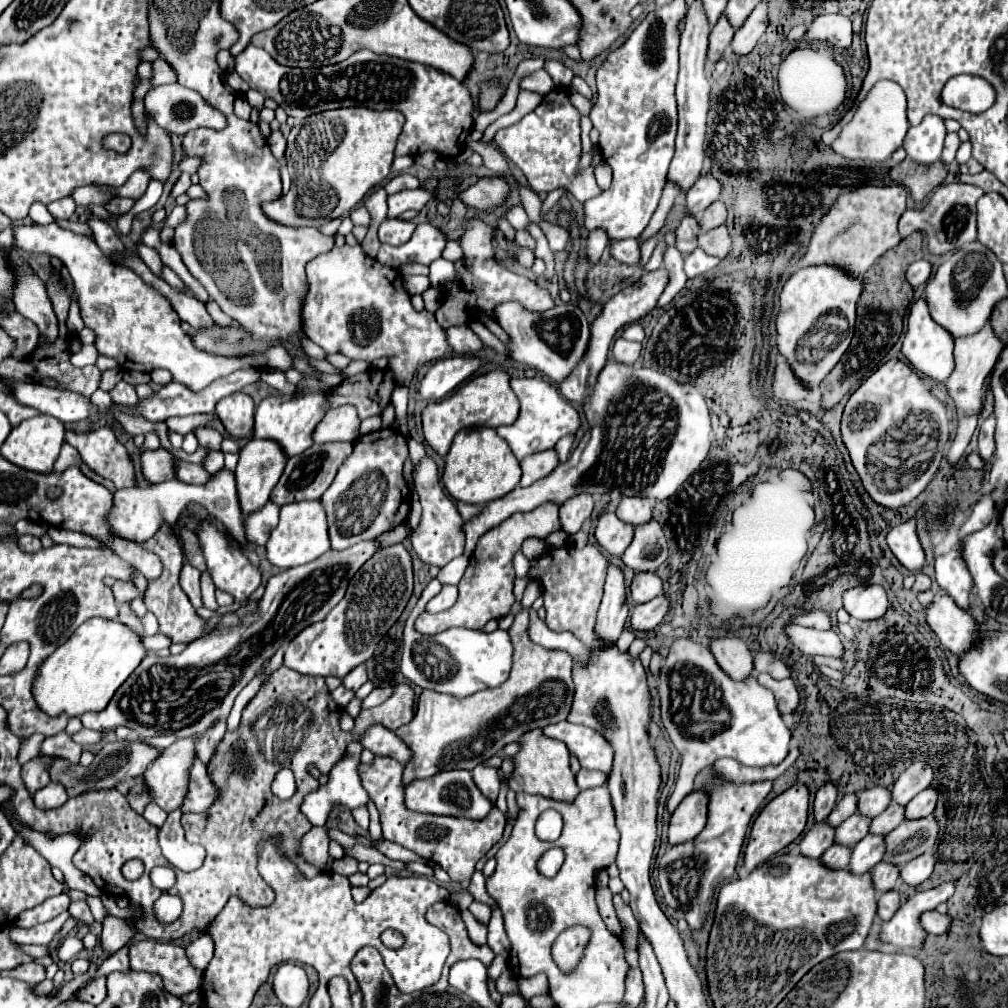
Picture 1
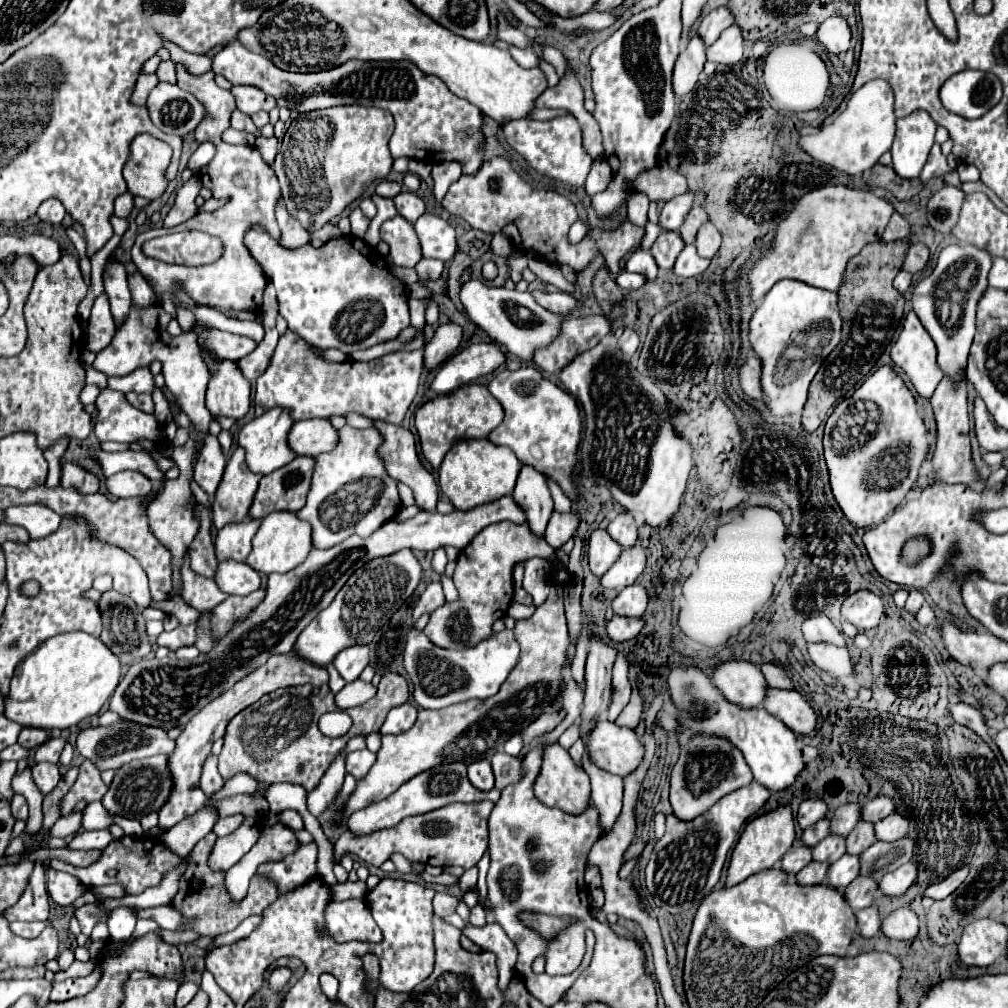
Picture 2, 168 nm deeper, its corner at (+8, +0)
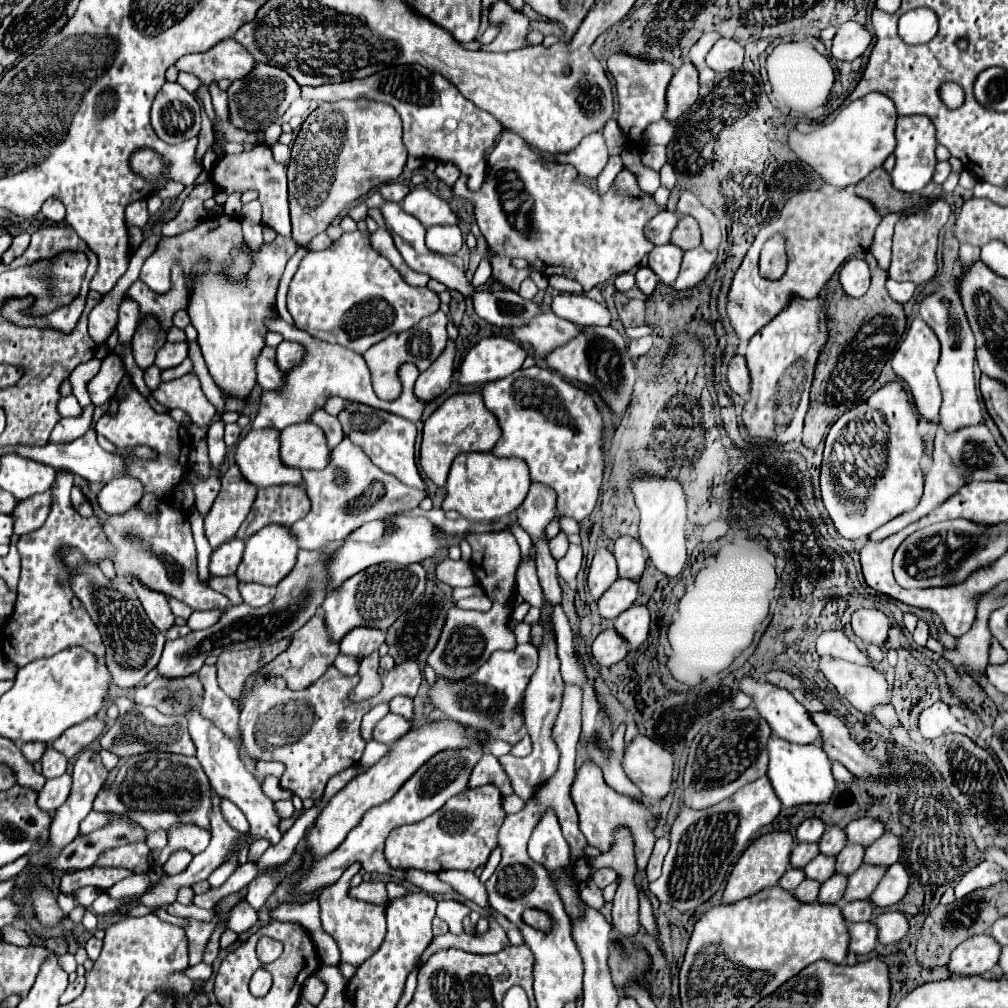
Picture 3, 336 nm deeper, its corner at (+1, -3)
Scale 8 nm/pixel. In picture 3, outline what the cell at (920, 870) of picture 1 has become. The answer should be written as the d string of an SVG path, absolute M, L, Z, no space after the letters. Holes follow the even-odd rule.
M897 862L887 870L883 880L871 894L871 902L881 908L897 904L907 894L907 890L909 890L909 872L901 862Z

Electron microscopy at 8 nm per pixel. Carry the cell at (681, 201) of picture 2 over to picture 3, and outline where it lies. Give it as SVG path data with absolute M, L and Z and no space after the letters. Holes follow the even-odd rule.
M663 210L659 212L645 228L649 240L653 240L653 244L661 246L661 244L669 244L671 240L671 234L673 234L673 228L677 226L677 220L679 220L679 214L677 212L669 212L669 210Z

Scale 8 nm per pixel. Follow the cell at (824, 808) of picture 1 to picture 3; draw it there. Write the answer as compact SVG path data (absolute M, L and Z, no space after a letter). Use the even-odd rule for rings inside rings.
M813 816L813 818L805 818L801 822L795 836L799 842L819 842L823 836L823 830L825 830L825 822L821 818Z

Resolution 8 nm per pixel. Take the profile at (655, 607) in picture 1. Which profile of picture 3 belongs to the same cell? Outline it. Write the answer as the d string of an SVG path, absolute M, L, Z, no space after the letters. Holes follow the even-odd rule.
M613 628L601 632L593 642L593 658L601 666L617 664L619 660L623 660L627 656L627 652L629 650L625 648L625 640L621 640L621 636L617 636L617 632L613 632Z

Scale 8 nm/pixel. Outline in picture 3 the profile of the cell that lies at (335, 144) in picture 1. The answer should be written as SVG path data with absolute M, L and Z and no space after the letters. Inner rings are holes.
M371 100L325 102L303 122L287 168L293 238L305 246L355 200L381 182L397 180L407 162L401 142L401 118L395 108Z

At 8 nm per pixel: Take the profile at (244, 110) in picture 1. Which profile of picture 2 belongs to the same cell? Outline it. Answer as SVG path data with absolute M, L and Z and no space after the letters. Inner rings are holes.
M238 111L232 113L232 127L238 129L238 131L248 131L248 133L252 133L252 135L258 135L258 129L256 129L256 125L252 123L252 119L246 117L244 113L238 113Z

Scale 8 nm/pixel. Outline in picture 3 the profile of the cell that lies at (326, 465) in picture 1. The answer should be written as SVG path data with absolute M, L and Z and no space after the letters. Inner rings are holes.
M283 484L273 488L261 488L237 536L247 540L267 524L291 526L293 522L303 518L309 512L309 508L311 508L309 496L301 486Z

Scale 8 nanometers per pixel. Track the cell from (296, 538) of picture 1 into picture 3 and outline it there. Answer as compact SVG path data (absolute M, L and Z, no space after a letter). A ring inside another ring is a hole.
M269 524L247 540L245 554L243 554L243 560L237 570L237 578L241 582L259 582L265 586L275 586L279 580L283 580L295 568L297 552L299 552L299 544L297 544L297 536L293 536L291 528L281 526L281 524Z

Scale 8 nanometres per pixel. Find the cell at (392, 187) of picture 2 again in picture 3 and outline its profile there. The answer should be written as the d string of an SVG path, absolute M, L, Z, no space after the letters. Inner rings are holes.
M389 182L389 184L383 184L379 192L389 202L401 202L409 194L409 186L399 184L399 182Z

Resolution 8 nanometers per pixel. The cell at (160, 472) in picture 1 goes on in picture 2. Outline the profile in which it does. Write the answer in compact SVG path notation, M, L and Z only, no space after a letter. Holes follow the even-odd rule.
M120 471L106 479L108 493L118 499L146 495L146 493L150 493L150 485L152 485L150 479L146 479L142 473L134 473L134 471Z

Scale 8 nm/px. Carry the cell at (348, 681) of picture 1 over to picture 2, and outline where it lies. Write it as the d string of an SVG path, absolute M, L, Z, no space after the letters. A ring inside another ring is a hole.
M352 645L352 647L342 649L334 657L334 667L350 683L360 677L362 669L368 665L368 657L370 657L368 645Z

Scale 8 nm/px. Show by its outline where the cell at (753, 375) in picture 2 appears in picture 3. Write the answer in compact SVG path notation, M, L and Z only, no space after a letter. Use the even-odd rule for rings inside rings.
M737 354L731 360L729 372L727 372L727 382L729 382L733 392L737 392L743 398L749 398L749 368L745 364L745 356L743 354Z

